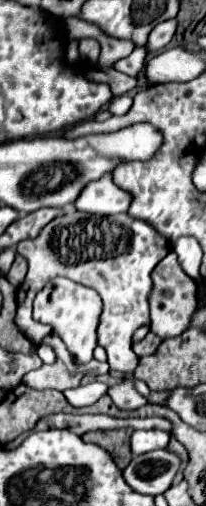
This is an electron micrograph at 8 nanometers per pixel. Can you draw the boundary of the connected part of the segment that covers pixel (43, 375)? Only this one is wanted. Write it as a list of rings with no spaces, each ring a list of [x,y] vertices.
[[[51,333],[47,335],[41,343],[47,343],[49,347],[53,345],[53,351],[57,355],[57,361],[52,365],[43,364],[39,369],[29,371],[25,374],[22,382],[33,389],[57,389],[65,391],[71,387],[79,387],[79,381],[85,375],[103,375],[110,371],[108,363],[101,361],[89,361],[83,367],[73,365],[69,351],[65,349],[65,343],[61,341],[59,335]]]

